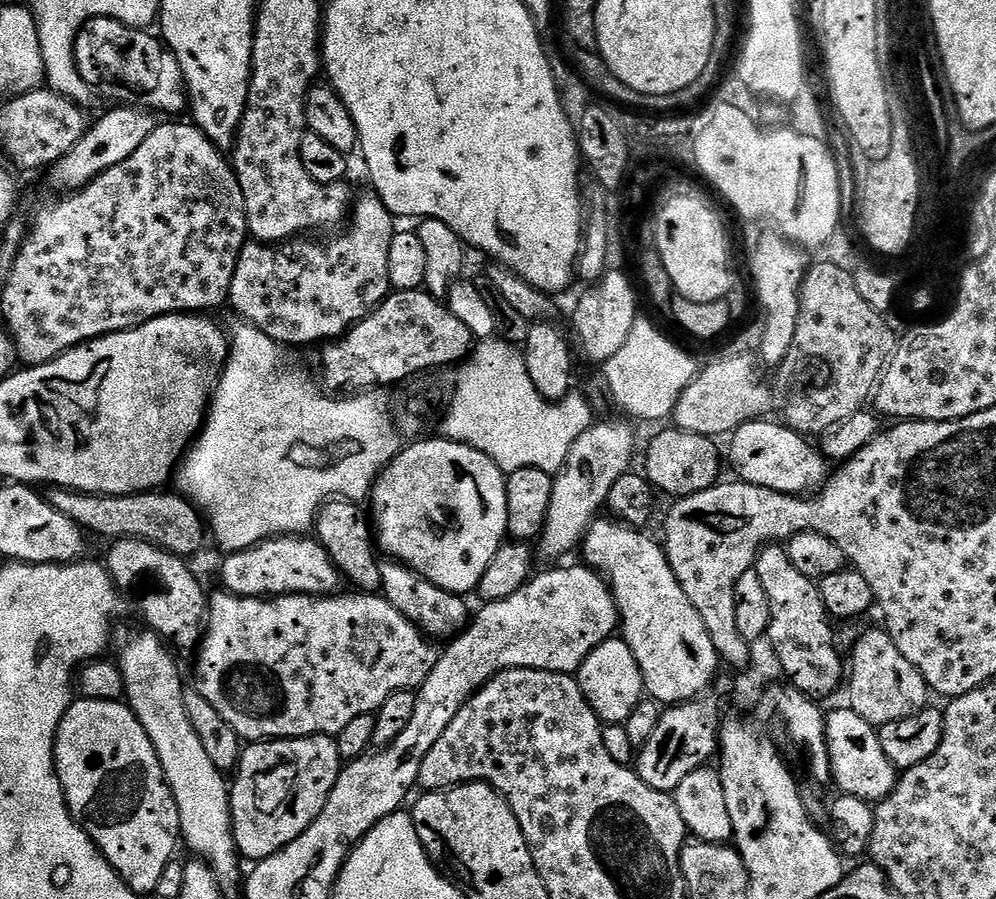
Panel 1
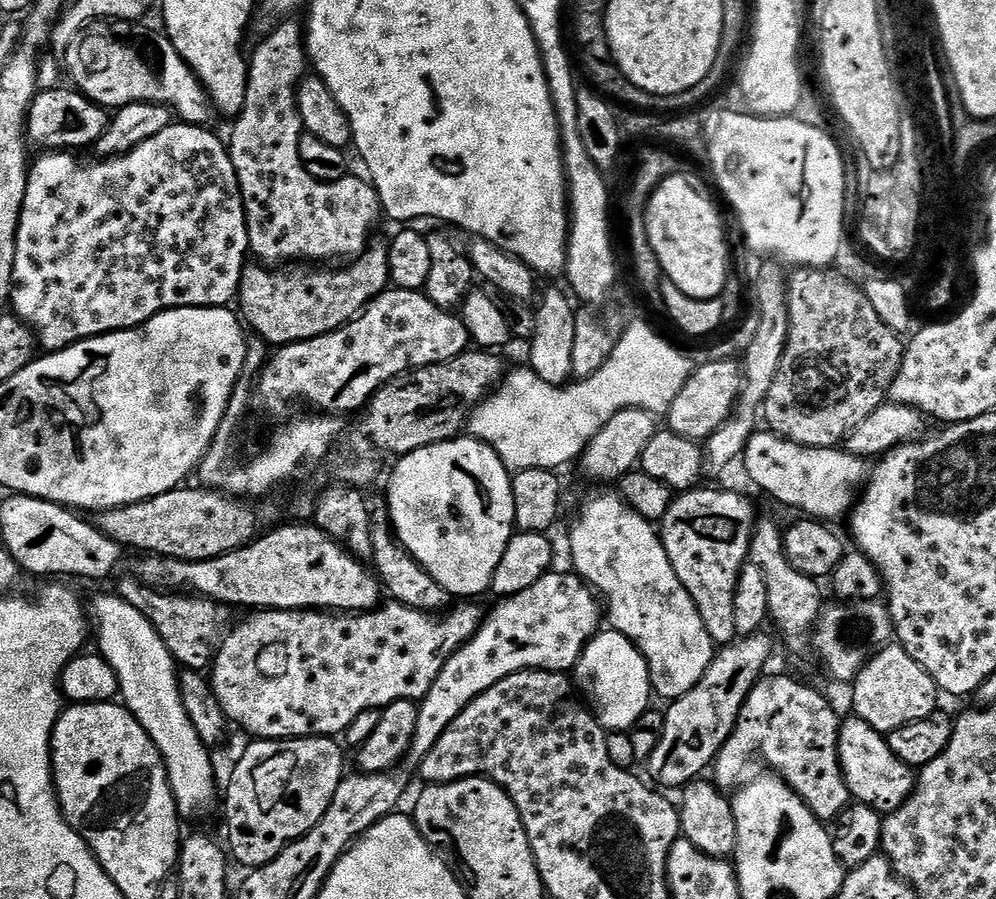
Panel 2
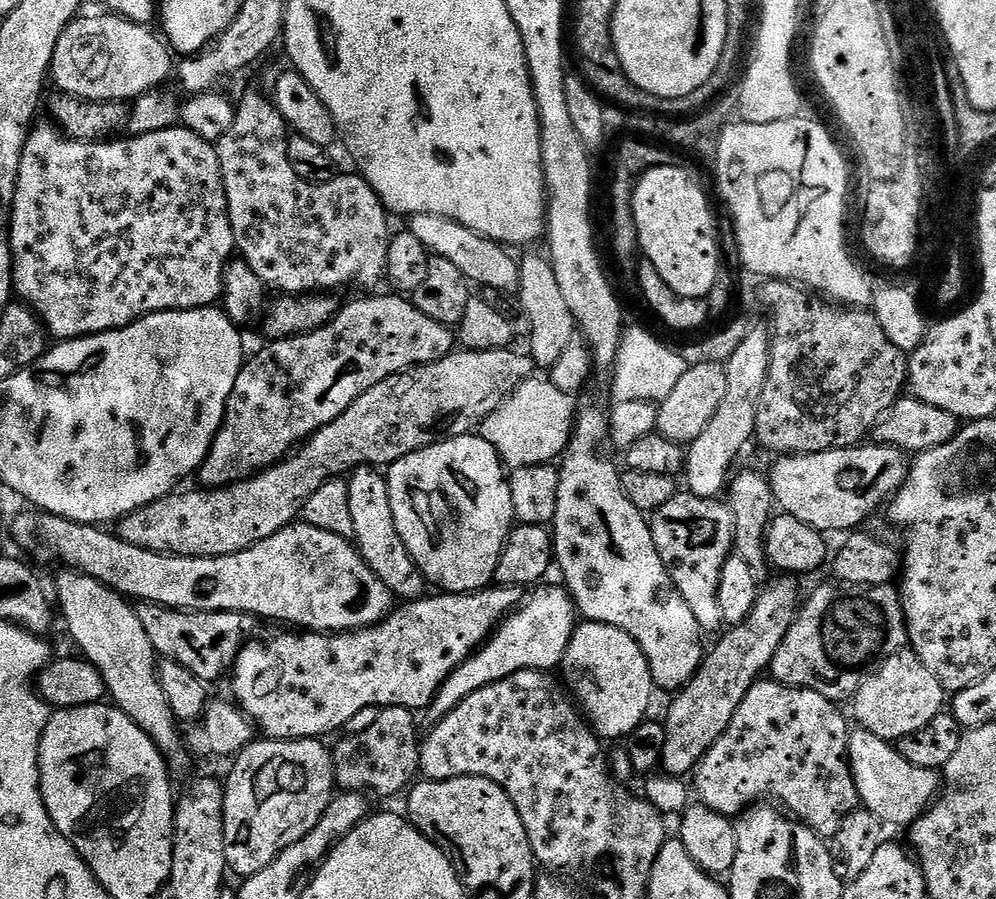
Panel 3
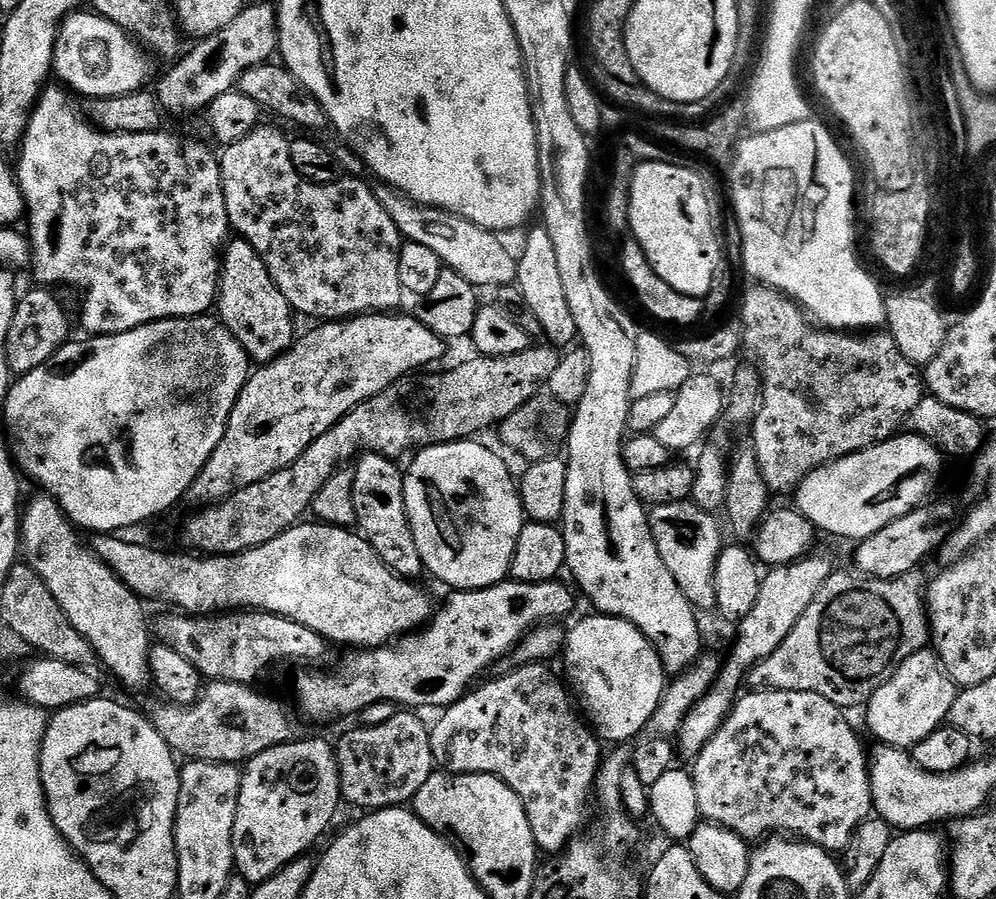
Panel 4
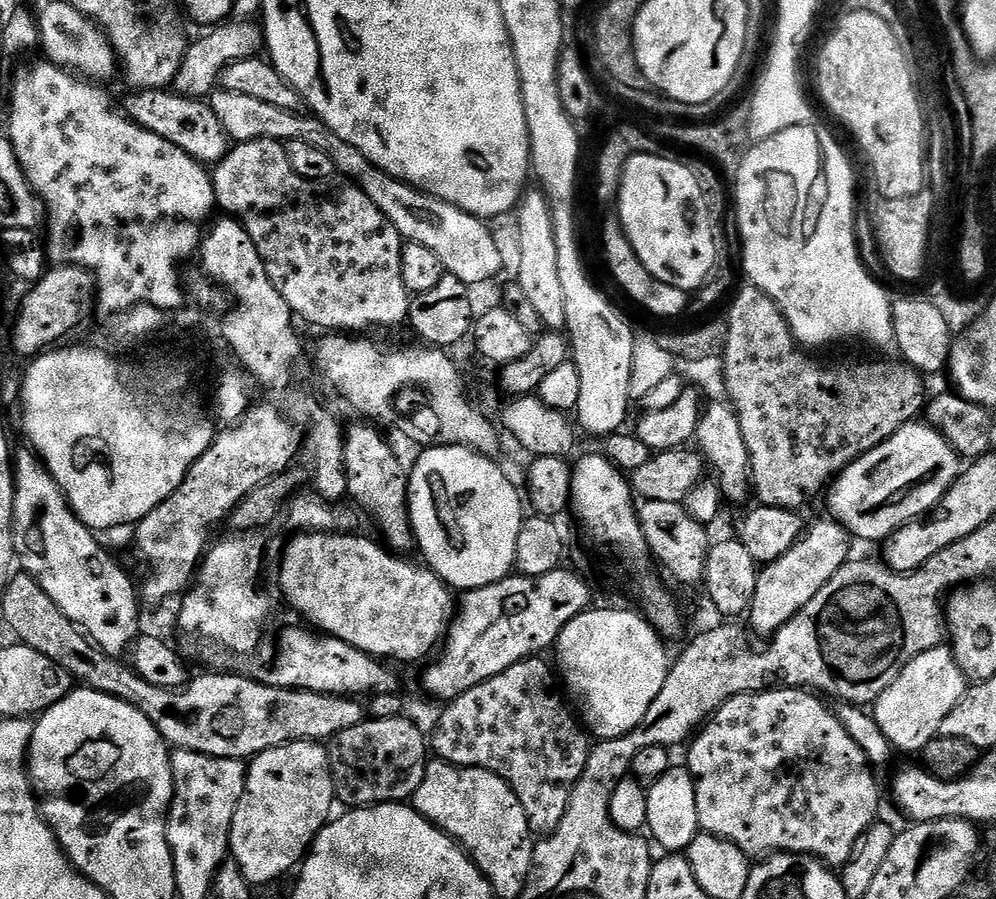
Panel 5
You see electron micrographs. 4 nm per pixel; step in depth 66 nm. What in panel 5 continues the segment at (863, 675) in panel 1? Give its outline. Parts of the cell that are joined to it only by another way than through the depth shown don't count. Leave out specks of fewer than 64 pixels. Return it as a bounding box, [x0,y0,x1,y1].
[874,647,970,753]

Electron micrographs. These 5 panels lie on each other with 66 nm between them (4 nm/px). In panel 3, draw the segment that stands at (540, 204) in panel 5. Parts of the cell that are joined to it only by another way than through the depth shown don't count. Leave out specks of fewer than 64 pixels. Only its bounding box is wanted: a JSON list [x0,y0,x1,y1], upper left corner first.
[518,255,578,370]

